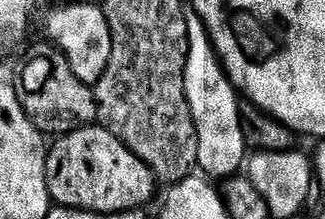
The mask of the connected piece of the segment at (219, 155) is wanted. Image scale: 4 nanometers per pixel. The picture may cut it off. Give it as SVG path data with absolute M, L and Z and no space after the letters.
M198 17L188 18L185 30L187 32L185 97L189 101L189 109L197 129L197 157L199 158L197 167L204 176L212 180L230 179L232 175L240 174L249 155L247 142L241 133L239 116L241 99L224 71L219 56L215 53L215 46L211 44L207 30L203 28L203 22Z

